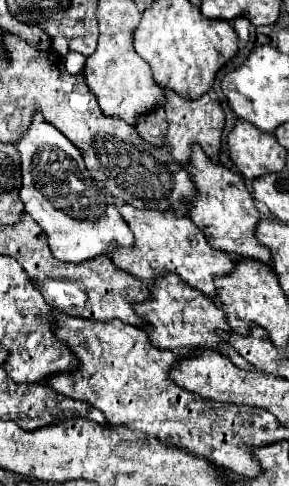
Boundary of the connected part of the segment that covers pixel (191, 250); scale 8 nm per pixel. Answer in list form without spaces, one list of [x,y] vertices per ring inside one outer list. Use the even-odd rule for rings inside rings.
[[[119,205],[117,207],[125,223],[135,235],[135,241],[131,247],[117,247],[109,251],[109,259],[123,271],[141,277],[145,281],[153,281],[157,275],[171,271],[177,273],[185,283],[199,289],[207,297],[215,295],[213,277],[227,275],[233,271],[235,259],[219,249],[213,249],[207,241],[201,229],[183,215],[175,215],[173,211],[151,211],[151,209],[135,209],[131,205]]]

